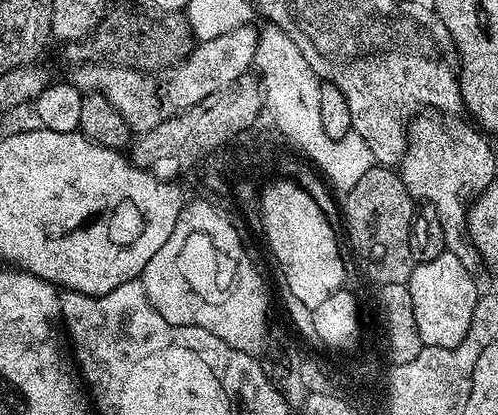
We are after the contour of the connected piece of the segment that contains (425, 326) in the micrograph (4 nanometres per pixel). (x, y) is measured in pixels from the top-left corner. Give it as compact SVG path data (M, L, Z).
M449 253L436 257L436 261L415 263L408 286L423 347L455 347L464 341L480 294L478 282L474 274L464 269L460 260Z

